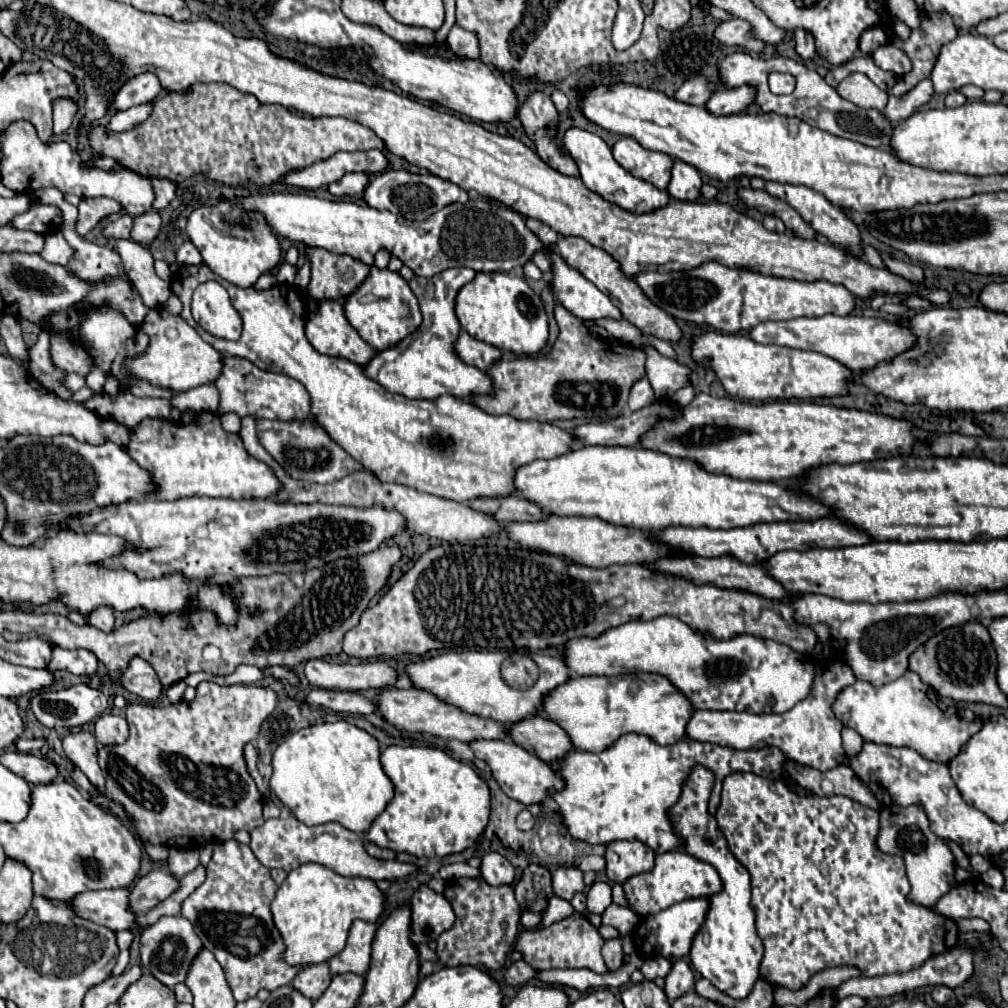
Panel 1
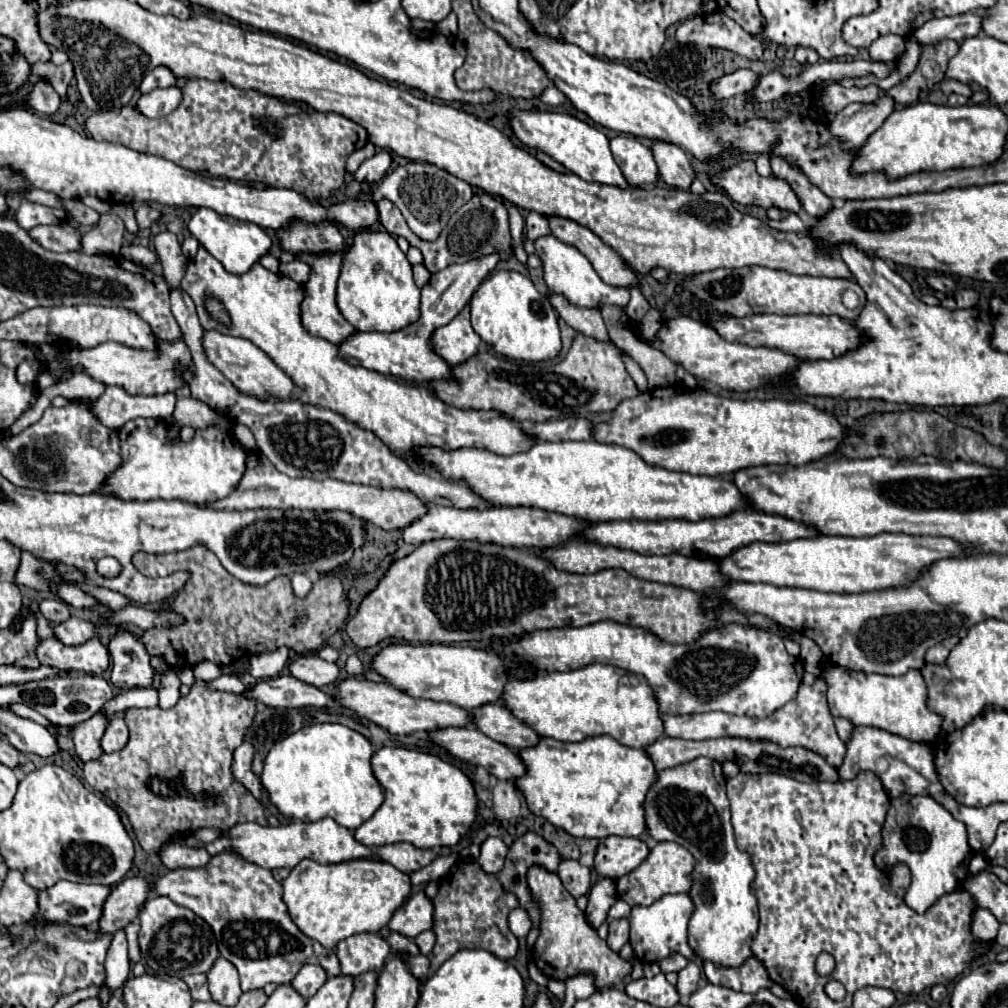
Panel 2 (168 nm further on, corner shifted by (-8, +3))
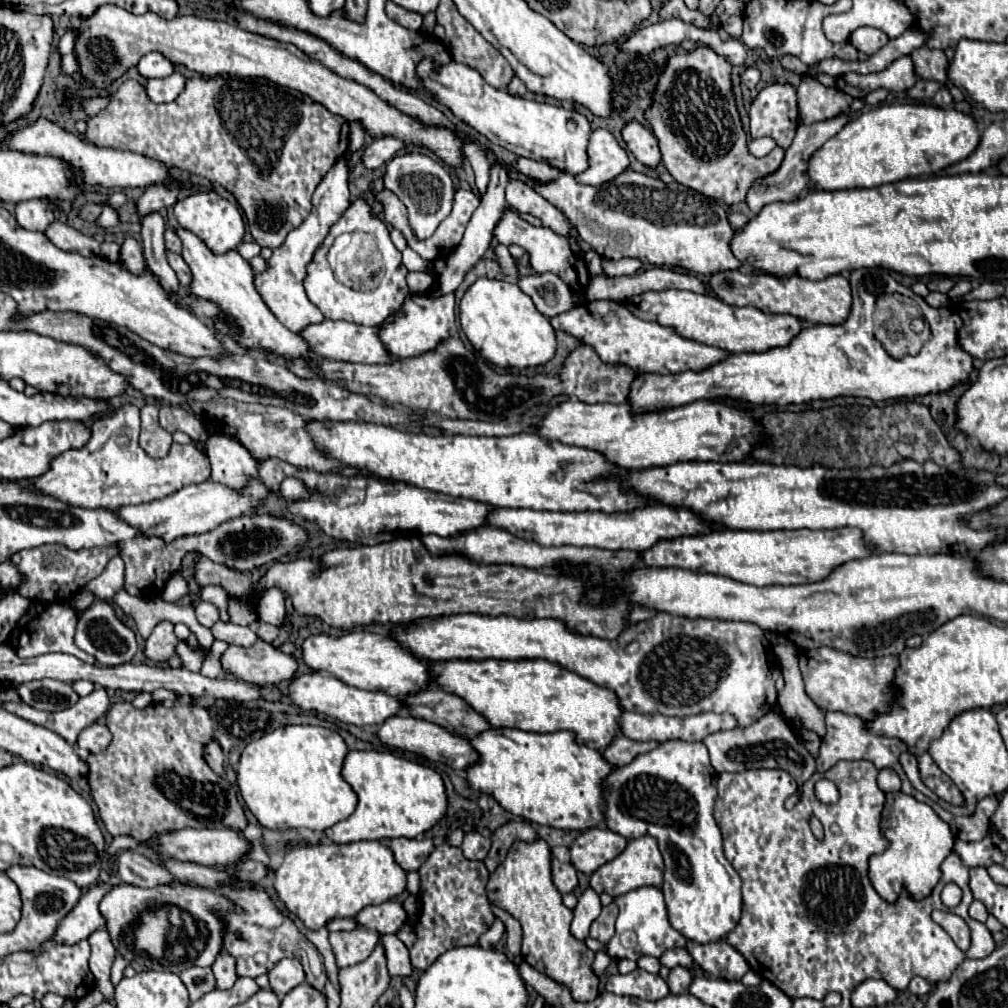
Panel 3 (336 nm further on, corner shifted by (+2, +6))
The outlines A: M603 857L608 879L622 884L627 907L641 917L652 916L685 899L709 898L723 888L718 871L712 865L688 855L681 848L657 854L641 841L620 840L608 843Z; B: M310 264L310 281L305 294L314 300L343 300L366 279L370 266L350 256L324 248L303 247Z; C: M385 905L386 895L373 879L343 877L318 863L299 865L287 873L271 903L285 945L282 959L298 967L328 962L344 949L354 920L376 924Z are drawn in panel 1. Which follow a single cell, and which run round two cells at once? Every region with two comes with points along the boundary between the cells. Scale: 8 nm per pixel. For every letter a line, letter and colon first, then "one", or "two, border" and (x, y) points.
A: two, border (657, 854), (653, 859), (652, 866), (648, 870), (633, 874), (622, 884)
B: one
C: one

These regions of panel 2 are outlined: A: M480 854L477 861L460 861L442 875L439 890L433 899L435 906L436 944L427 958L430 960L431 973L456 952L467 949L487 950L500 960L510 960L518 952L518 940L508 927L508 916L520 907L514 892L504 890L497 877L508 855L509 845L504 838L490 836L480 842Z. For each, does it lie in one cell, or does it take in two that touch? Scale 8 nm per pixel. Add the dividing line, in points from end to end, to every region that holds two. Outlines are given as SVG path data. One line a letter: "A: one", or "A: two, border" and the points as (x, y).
A: two, border (477, 861), (485, 872), (496, 875)

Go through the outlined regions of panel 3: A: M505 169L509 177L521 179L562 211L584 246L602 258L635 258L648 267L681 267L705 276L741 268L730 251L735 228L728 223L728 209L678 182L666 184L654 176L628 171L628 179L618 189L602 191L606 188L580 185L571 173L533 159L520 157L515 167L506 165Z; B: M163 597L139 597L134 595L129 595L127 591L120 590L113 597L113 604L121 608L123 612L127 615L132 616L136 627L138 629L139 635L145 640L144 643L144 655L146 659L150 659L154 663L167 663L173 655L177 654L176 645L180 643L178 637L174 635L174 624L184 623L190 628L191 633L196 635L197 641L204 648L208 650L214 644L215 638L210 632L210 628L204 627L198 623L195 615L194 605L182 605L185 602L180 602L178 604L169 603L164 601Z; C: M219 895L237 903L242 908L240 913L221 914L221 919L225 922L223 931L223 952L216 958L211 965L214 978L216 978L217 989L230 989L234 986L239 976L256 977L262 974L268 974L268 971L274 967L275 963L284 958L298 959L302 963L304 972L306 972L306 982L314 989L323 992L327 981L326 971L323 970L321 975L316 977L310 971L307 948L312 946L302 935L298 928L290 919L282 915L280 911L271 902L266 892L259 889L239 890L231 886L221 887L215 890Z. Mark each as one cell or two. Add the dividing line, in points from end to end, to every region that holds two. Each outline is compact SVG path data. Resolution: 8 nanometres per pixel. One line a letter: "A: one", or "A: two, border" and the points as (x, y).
A: two, border (514, 167), (518, 172), (540, 183), (552, 181), (558, 176), (560, 171)
B: two, border (173, 624), (169, 620), (163, 619), (145, 639)
C: two, border (223, 952), (227, 952), (235, 960), (235, 971), (238, 976)

